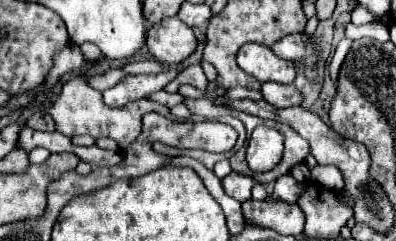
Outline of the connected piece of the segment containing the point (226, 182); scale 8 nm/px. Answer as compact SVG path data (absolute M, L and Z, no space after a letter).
M230 172L226 178L222 178L222 186L224 186L226 194L232 196L232 198L236 198L238 202L252 198L250 190L252 190L254 184L256 184L254 178L242 176L242 174L236 174L236 172Z

